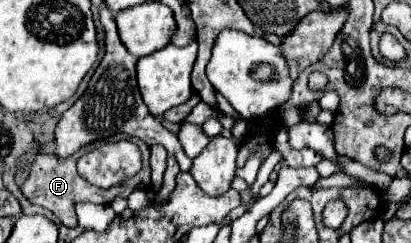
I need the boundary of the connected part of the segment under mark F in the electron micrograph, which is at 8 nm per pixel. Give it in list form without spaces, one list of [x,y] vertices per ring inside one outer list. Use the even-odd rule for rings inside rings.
[[[136,139],[136,143],[138,143],[138,147],[140,147],[140,151],[142,151],[144,167],[142,167],[142,171],[138,173],[138,177],[132,177],[132,179],[126,181],[126,183],[114,185],[114,187],[110,187],[110,189],[98,189],[98,187],[90,185],[88,181],[80,179],[80,175],[78,175],[78,171],[76,171],[76,161],[78,161],[78,155],[80,155],[80,153],[86,153],[86,147],[80,149],[76,155],[72,155],[72,157],[68,157],[68,159],[60,159],[60,157],[56,157],[56,155],[52,155],[52,153],[40,151],[40,153],[36,155],[34,163],[32,163],[30,177],[28,177],[26,183],[22,185],[22,193],[24,193],[24,197],[26,197],[30,203],[40,205],[40,207],[52,211],[52,213],[62,221],[62,225],[66,225],[66,227],[76,227],[76,223],[78,223],[78,221],[76,221],[76,211],[74,211],[76,203],[82,203],[82,201],[84,201],[84,203],[102,203],[102,205],[108,205],[114,197],[128,197],[128,195],[130,195],[134,189],[138,189],[138,187],[140,187],[140,189],[148,189],[148,185],[150,185],[150,165],[148,165],[150,147],[148,147],[144,141],[140,141],[140,139]]]

